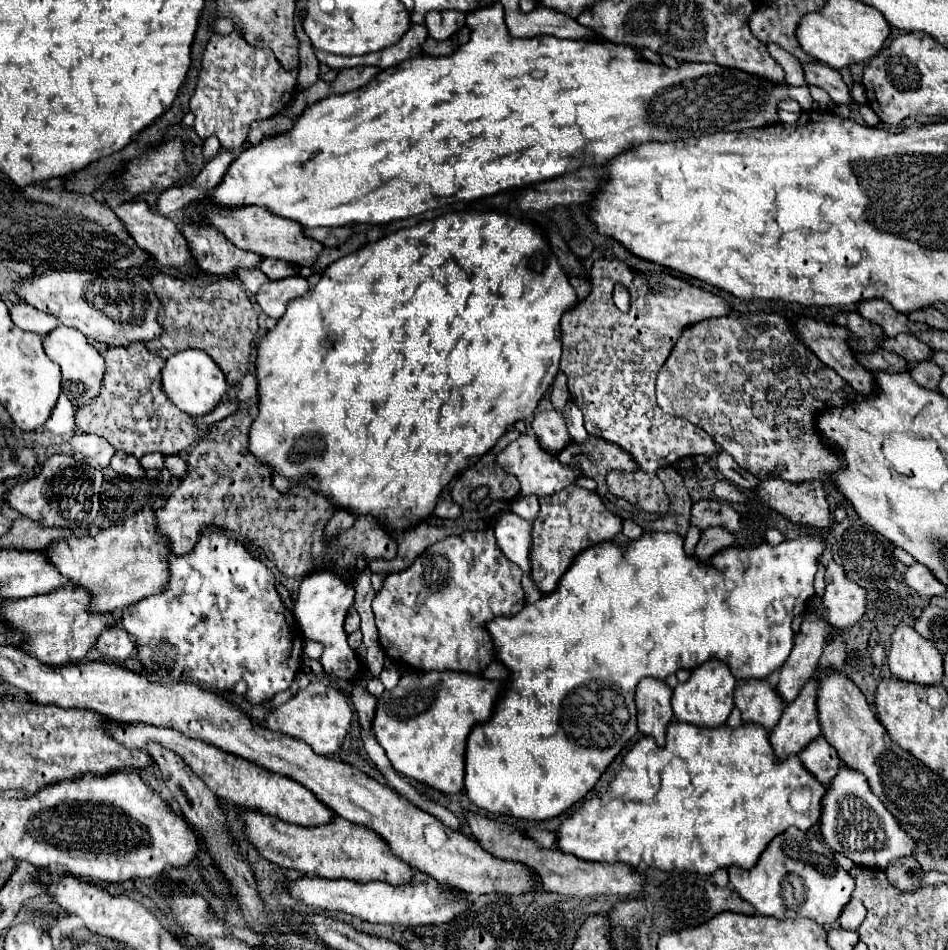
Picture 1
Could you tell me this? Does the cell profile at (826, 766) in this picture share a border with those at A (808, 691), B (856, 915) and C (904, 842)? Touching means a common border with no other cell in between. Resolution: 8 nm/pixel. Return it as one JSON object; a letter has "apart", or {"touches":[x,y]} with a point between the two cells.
{"A":{"touches":[809,743]},"B":"apart","C":{"touches":[834,775]}}

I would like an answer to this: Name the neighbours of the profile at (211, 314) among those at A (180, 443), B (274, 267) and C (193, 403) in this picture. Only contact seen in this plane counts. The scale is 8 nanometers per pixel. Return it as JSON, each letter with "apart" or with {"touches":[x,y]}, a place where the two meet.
{"A":{"touches":[151,351]},"B":"apart","C":{"touches":[207,355]}}

